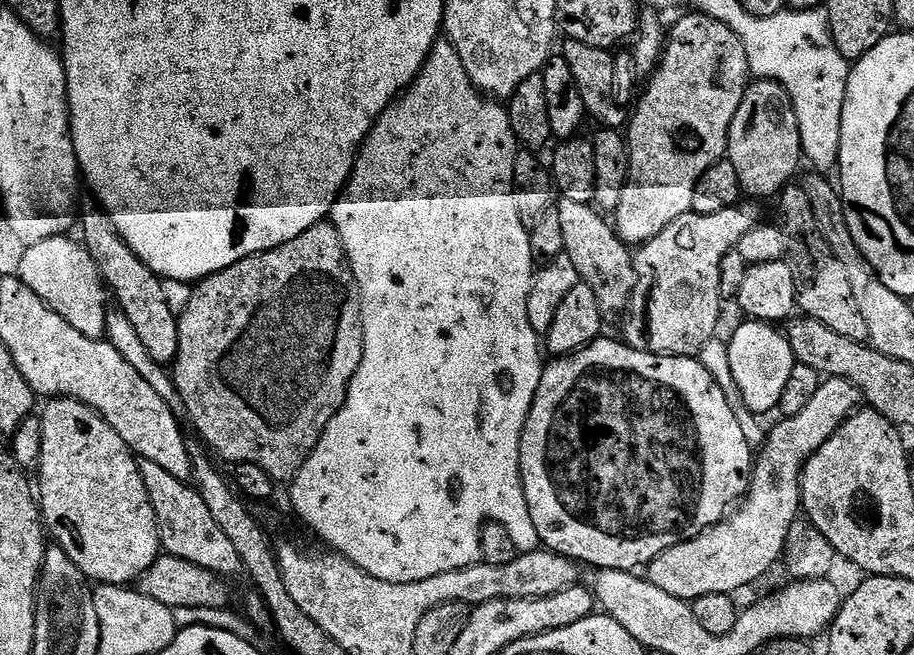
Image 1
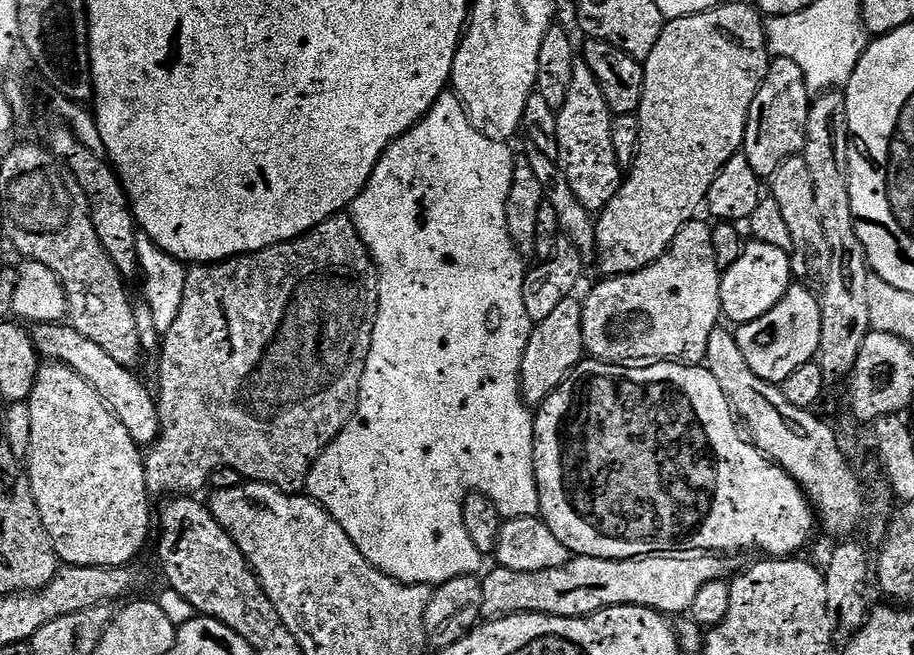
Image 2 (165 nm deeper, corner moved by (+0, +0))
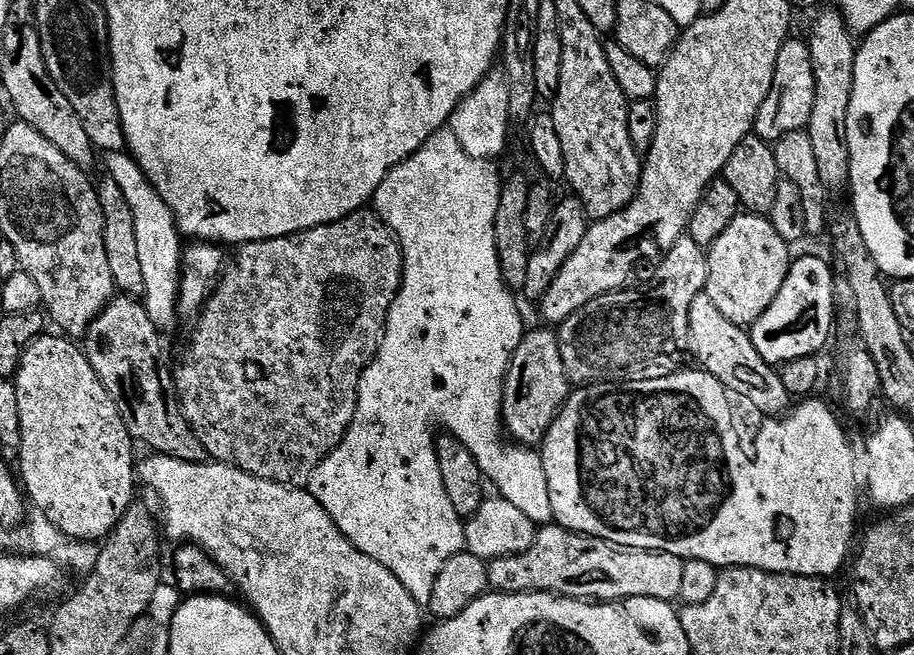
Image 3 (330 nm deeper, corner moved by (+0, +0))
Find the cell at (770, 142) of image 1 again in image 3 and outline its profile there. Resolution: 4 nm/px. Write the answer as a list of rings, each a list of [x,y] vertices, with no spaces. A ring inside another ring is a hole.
[[[790,38],[782,50],[778,50],[774,82],[770,94],[766,94],[766,102],[762,102],[762,110],[758,110],[754,135],[769,142],[781,140],[786,134],[805,131],[810,114],[814,114],[814,66],[810,50],[803,39]]]

